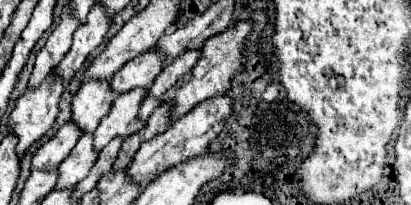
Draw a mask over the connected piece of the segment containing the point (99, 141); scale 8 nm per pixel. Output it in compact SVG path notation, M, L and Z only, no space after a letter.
M137 88L133 92L127 92L123 96L117 96L109 114L101 120L99 128L93 134L93 144L95 152L101 152L103 146L107 146L113 138L125 138L137 132L139 128L145 126L143 120L137 118L137 108L143 100L147 90Z

